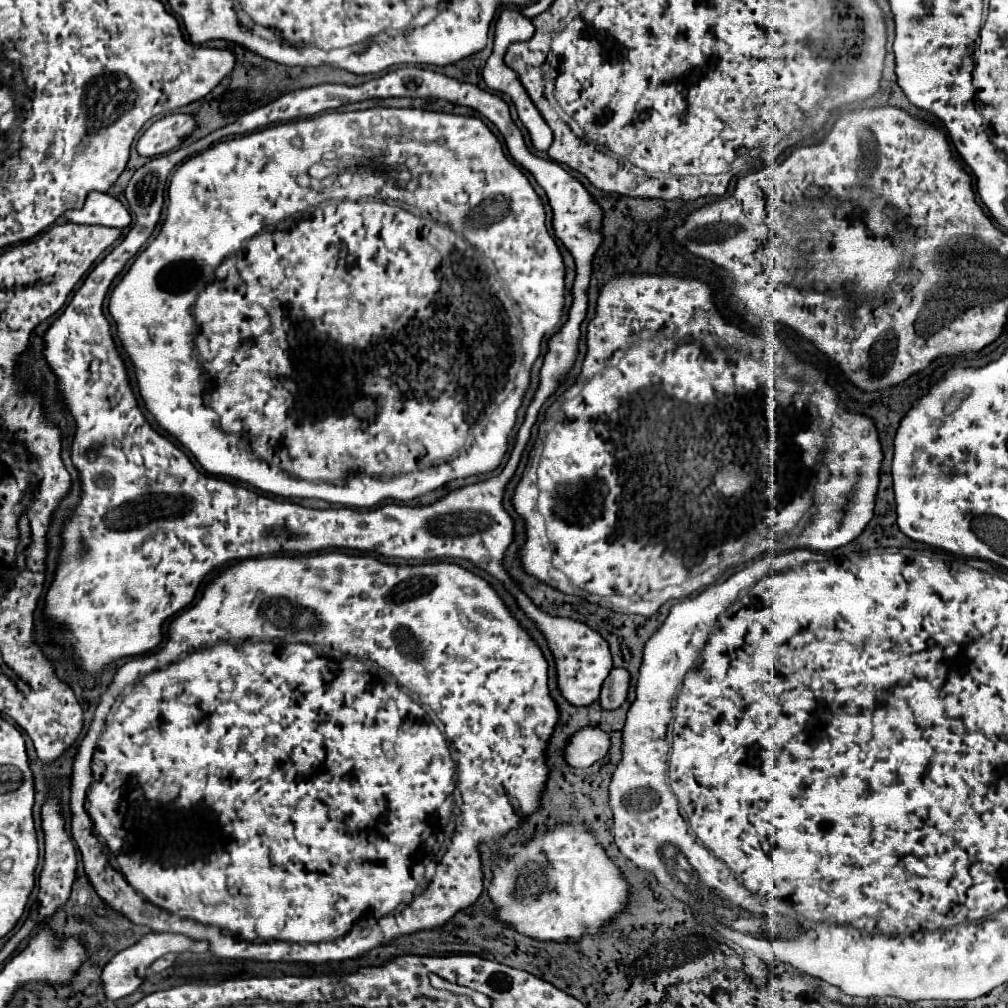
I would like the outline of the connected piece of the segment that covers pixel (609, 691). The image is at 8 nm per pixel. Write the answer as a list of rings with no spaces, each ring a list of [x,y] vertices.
[[[613,668],[601,688],[601,696],[599,696],[601,706],[605,710],[619,708],[627,700],[629,682],[631,682],[631,676],[625,668]]]

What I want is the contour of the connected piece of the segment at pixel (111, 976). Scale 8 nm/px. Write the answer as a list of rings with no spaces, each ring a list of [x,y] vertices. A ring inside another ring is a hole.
[[[147,934],[143,936],[137,944],[121,950],[117,956],[111,958],[111,962],[105,966],[103,970],[103,984],[105,984],[105,994],[109,1000],[119,1000],[125,998],[129,994],[133,994],[145,980],[145,972],[147,968],[161,956],[169,954],[169,952],[207,952],[209,950],[209,942],[207,940],[193,940],[181,934]]]

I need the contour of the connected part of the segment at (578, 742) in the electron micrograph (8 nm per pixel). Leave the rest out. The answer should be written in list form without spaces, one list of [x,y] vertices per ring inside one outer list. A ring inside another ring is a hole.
[[[595,726],[579,728],[565,746],[565,760],[573,768],[589,768],[611,748],[611,736]]]

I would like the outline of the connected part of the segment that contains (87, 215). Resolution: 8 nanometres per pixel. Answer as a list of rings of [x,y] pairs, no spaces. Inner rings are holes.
[[[91,192],[87,196],[85,208],[65,212],[65,218],[75,224],[101,224],[111,228],[125,228],[131,224],[131,214],[113,196],[103,192]]]

